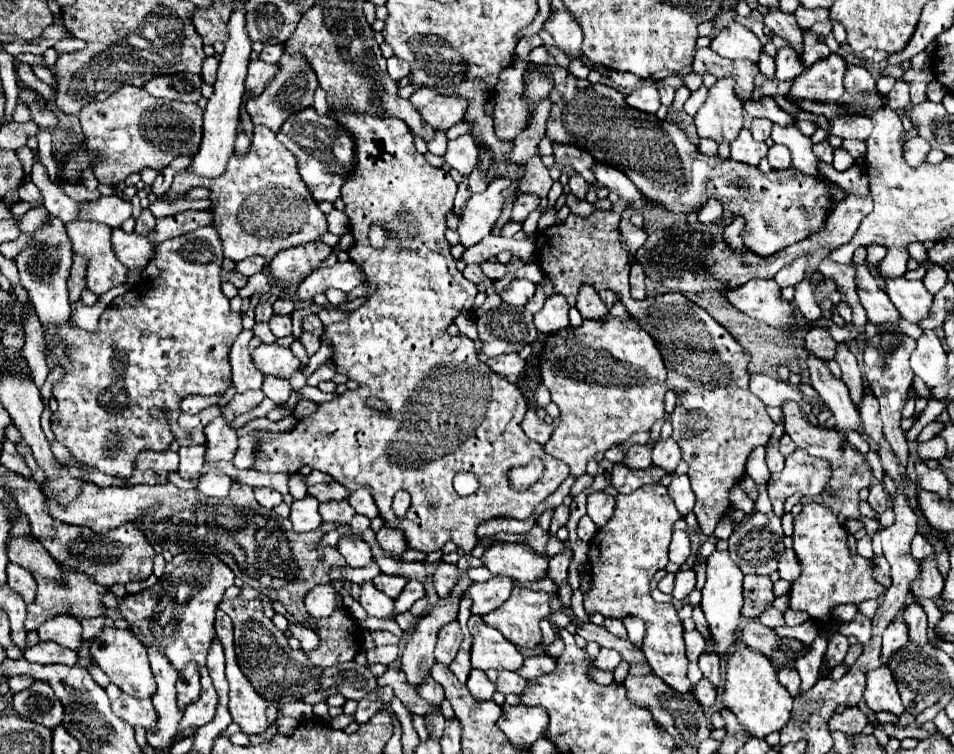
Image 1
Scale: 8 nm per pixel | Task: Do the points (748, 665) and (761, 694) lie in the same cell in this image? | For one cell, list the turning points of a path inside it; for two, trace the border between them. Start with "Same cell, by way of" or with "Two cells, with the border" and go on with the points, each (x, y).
Same cell, by way of (754, 682)

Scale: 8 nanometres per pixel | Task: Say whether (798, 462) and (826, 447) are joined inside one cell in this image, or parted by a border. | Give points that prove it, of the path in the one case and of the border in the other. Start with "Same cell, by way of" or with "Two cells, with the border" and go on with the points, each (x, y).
Two cells, with the border (797, 448), (806, 450), (808, 454), (821, 458), (827, 462), (827, 465), (830, 465), (830, 481), (826, 484), (825, 490), (819, 498)

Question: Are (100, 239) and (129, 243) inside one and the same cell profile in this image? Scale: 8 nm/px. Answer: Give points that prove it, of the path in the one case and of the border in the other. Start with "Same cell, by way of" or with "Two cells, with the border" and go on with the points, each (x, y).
Two cells, with the border (113, 229), (113, 235), (111, 235), (111, 243), (113, 244), (112, 250), (114, 250), (115, 257), (124, 266), (126, 266), (126, 268), (129, 269)

